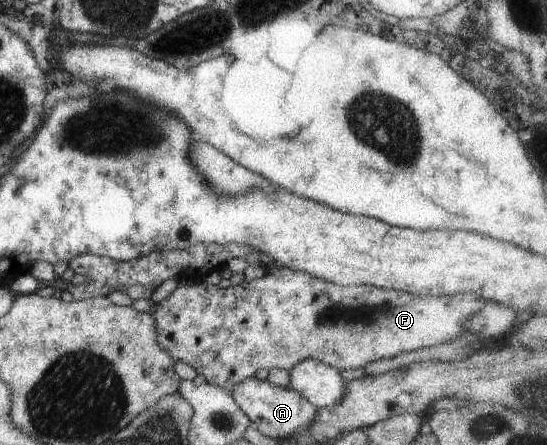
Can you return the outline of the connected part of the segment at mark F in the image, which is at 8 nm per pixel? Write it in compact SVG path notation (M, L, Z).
M271 265L258 279L243 280L238 285L224 289L207 284L203 279L178 280L172 293L157 303L153 302L148 319L154 324L159 347L165 349L172 360L190 365L197 375L203 375L209 385L229 392L233 385L254 377L259 369L269 371L281 368L289 371L295 363L305 358L321 361L340 372L363 368L366 363L390 358L398 353L453 340L463 332L463 321L481 309L485 302L477 297L477 293L471 292L431 297L367 284L340 286L305 271Z

